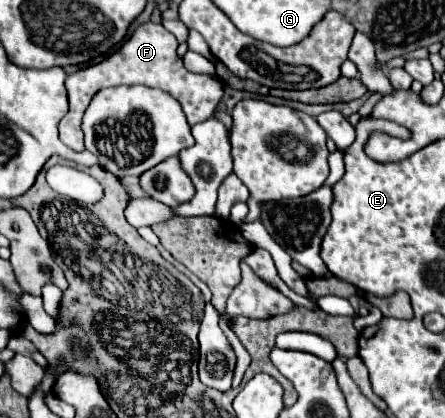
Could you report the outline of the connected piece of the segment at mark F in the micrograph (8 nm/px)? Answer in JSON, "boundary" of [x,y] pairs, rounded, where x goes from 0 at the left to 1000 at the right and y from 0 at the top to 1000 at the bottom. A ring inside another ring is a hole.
{"boundary":[[[324,55],[315,60],[301,84],[243,141],[234,141],[220,156],[202,156],[193,165],[180,165],[148,189],[148,213],[153,213],[153,242],[157,242],[157,266],[153,275],[135,289],[135,333],[144,347],[153,347],[166,361],[189,361],[189,333],[184,333],[184,280],[189,266],[198,261],[198,246],[207,232],[238,208],[256,203],[328,203],[328,208],[351,208],[373,222],[382,222],[413,261],[413,275],[427,299],[440,299],[449,289],[463,289],[476,280],[490,242],[503,227],[503,203],[490,184],[476,179],[445,179],[431,175],[413,160],[409,141],[396,127],[400,98],[396,89],[369,69],[369,60],[351,55]]]}

